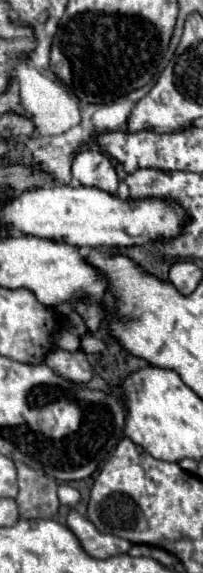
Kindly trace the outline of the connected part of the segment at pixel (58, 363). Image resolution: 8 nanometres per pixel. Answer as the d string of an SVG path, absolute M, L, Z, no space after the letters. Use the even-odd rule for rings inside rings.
M54 350L46 356L44 364L48 364L54 372L64 376L66 380L86 384L92 378L92 366L82 350L68 352L68 350Z

